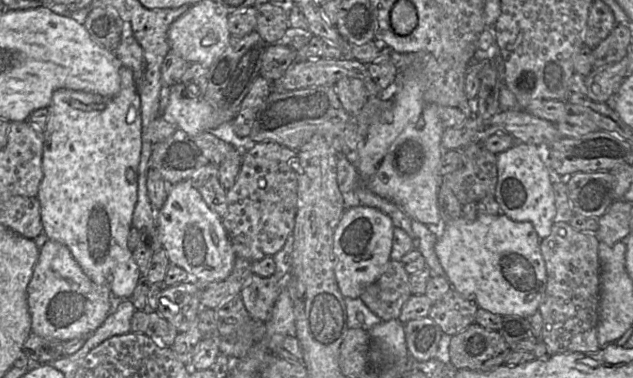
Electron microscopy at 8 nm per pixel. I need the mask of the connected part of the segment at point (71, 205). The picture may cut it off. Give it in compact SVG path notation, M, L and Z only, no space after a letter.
M120 68L120 80L120 90L113 97L69 89L58 89L53 93L50 117L43 133L43 178L37 195L43 233L48 239L68 247L83 272L94 283L108 283L115 300L129 299L141 276L127 244L138 197L142 149L141 104L130 68Z

